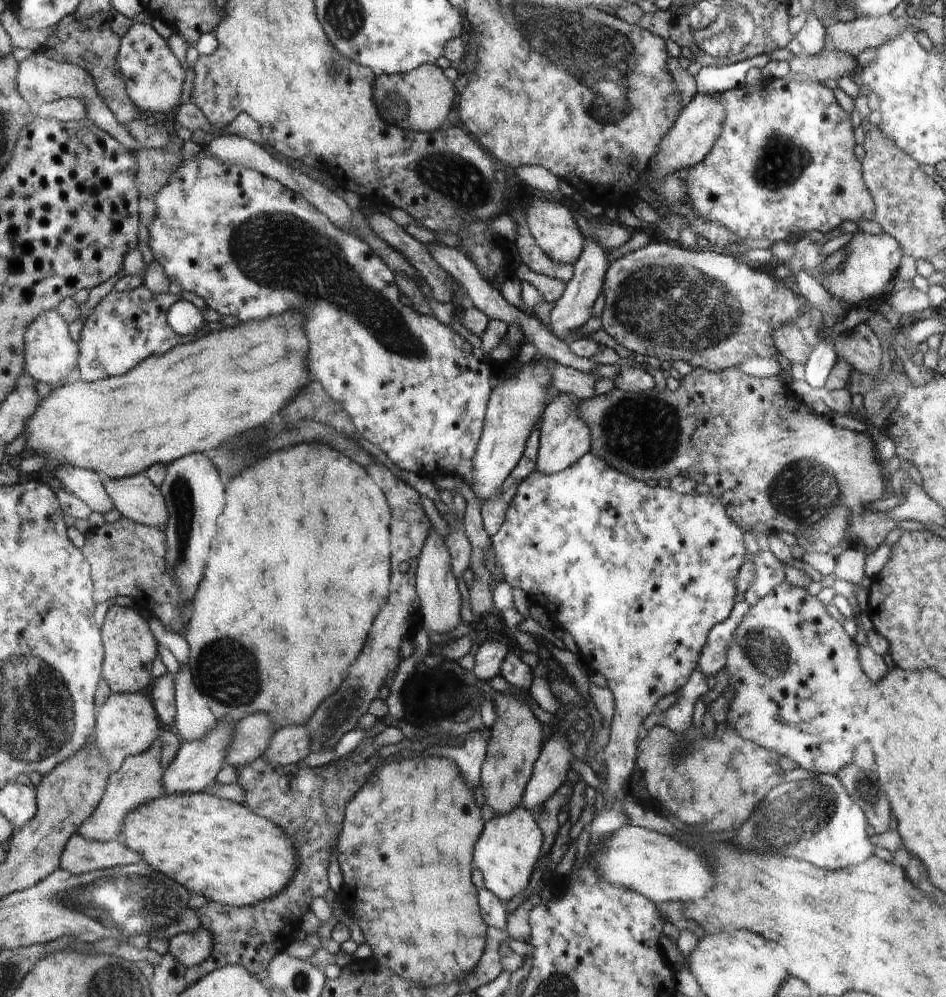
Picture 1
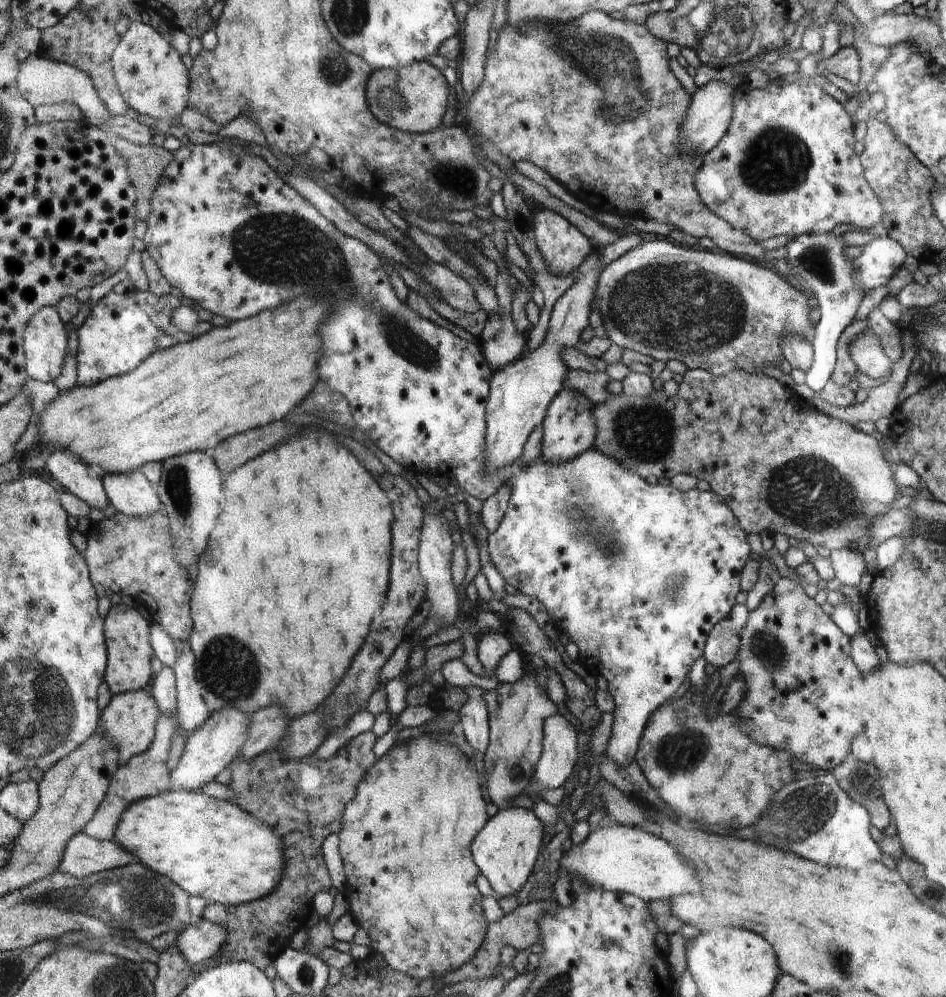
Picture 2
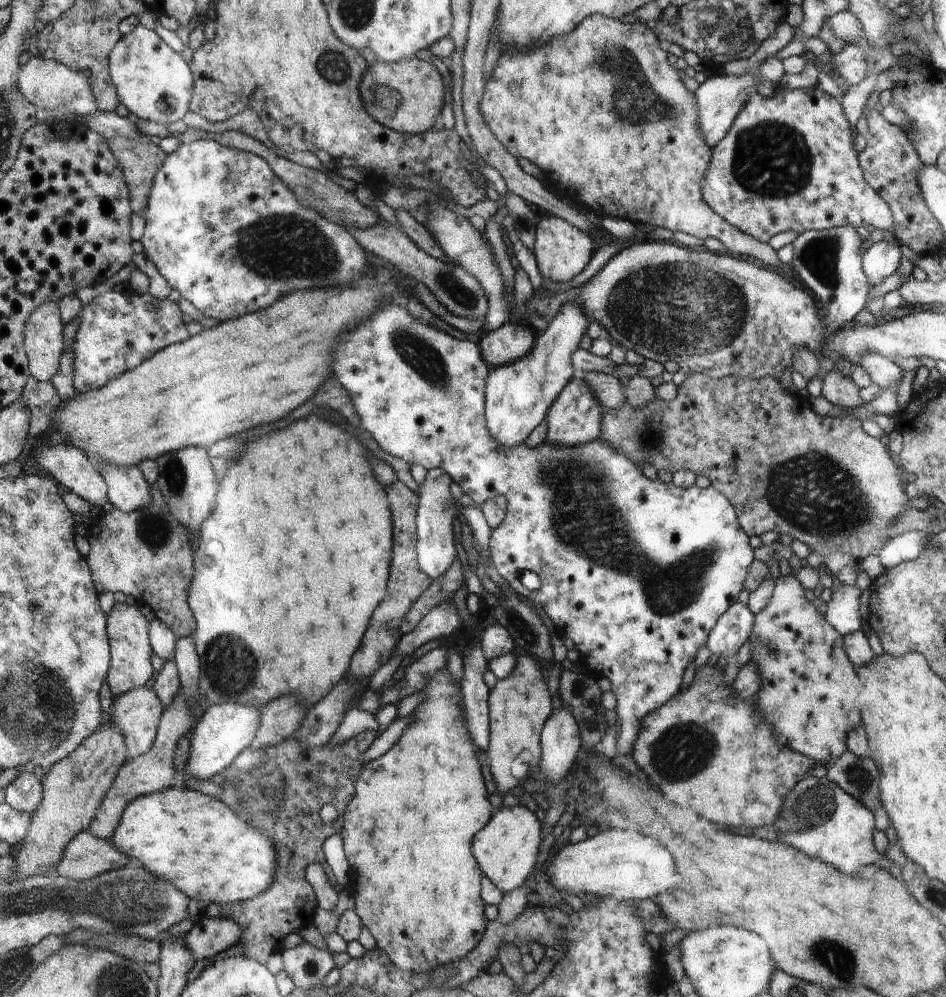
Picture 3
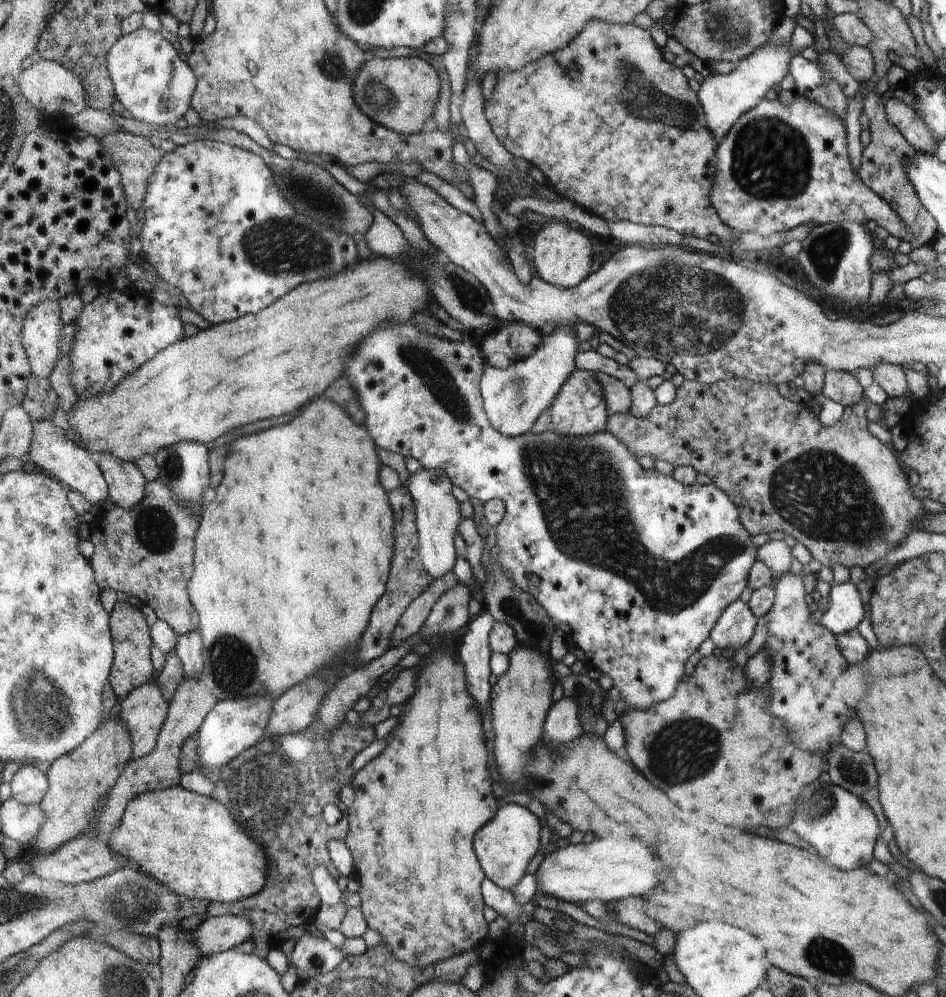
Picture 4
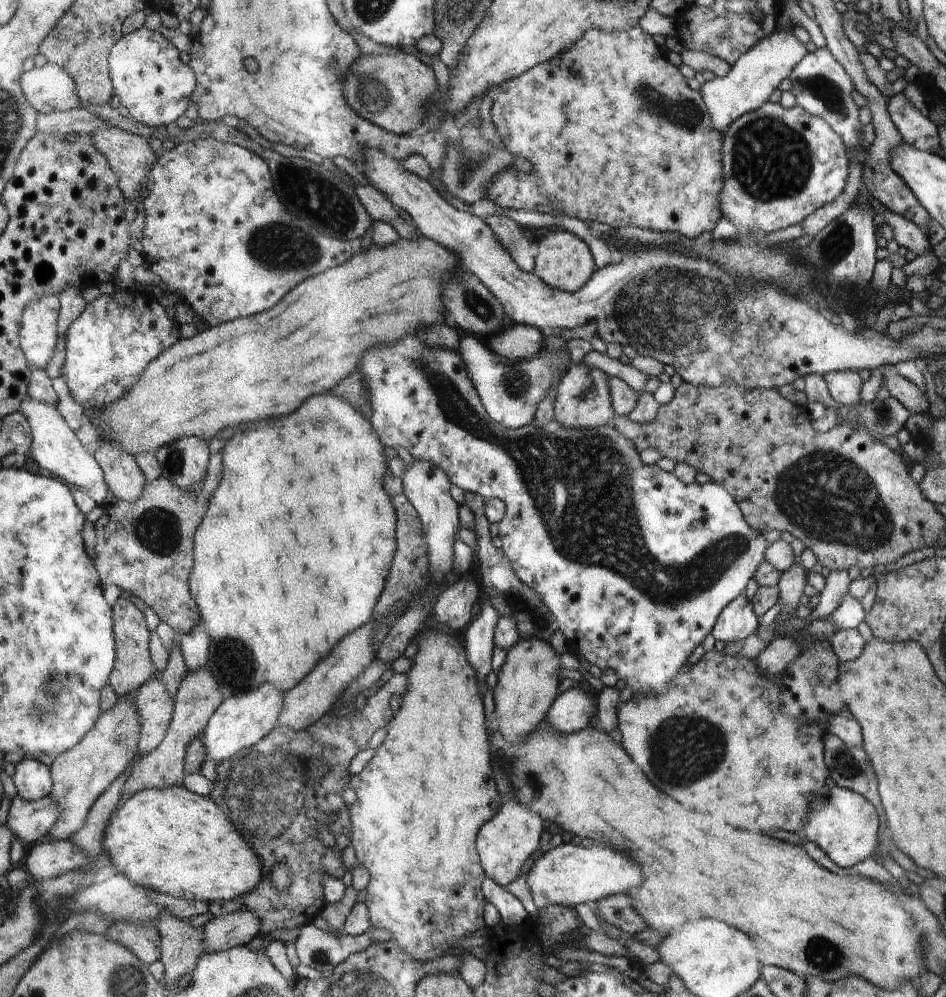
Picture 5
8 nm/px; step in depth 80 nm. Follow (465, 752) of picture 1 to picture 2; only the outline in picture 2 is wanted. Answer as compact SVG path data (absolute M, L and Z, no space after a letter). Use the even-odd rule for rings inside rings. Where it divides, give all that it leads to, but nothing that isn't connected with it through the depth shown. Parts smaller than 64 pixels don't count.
M477 685L465 686L466 702L458 712L464 736L476 752L484 754L489 743L489 710L485 690Z

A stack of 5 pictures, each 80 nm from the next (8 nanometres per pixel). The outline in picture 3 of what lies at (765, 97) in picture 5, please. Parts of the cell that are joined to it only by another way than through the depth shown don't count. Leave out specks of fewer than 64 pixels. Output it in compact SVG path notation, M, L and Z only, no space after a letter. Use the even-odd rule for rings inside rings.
M768 56L754 72L746 74L746 76L709 76L700 84L700 88L696 90L696 98L698 100L698 116L700 117L700 128L706 145L713 149L718 143L728 135L730 128L736 122L737 117L745 109L750 96L757 92L756 86L764 80L770 80L775 85L780 83L785 72L782 68L781 60L776 56Z

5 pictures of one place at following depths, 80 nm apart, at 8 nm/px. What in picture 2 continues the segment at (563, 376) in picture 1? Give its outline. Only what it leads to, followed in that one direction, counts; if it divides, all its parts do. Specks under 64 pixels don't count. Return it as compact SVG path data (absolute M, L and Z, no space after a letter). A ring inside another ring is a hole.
M570 370L563 388L573 388L582 391L586 398L596 405L606 402L611 394L606 390L606 385L611 378L606 372L589 373L581 370Z

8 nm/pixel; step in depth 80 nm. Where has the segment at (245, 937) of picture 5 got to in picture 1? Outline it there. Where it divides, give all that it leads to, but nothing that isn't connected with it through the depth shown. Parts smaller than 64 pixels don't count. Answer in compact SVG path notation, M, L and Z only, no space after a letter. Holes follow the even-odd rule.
M202 926L197 931L182 933L170 940L170 953L186 968L204 964L215 952L217 940L211 930Z

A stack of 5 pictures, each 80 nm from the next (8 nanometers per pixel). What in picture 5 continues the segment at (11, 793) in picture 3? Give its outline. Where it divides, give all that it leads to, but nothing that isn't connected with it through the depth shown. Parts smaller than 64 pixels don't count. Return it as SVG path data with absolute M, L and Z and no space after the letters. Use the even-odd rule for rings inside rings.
M32 756L17 764L15 782L18 795L30 802L40 801L54 791L53 768Z

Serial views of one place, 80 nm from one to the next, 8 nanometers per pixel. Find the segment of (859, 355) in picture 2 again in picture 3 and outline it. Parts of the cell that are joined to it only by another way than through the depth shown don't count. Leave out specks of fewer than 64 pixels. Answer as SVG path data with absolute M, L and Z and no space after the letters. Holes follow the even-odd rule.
M866 352L865 355L862 355L862 360L858 362L858 366L870 376L872 383L894 391L897 391L905 374L898 364L884 358L878 352Z

